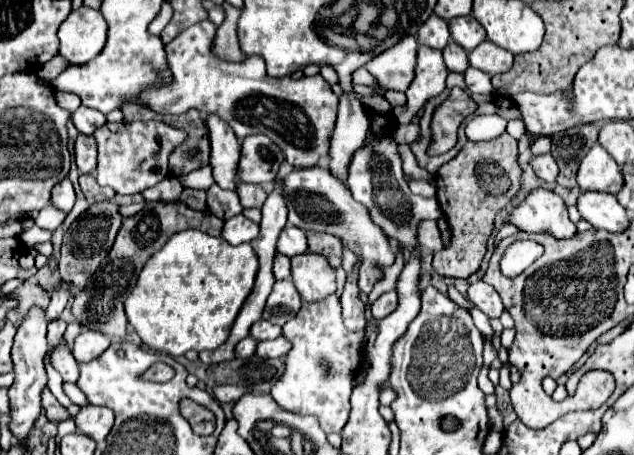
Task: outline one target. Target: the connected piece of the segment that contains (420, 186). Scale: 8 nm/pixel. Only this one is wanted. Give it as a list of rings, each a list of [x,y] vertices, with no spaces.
[[[404,174],[404,178],[406,179],[408,185],[410,187],[410,190],[415,195],[421,195],[424,197],[432,197],[436,194],[435,186],[433,186],[427,182],[424,182],[424,181],[410,179],[410,177],[408,177],[408,175],[406,175],[406,174]]]

